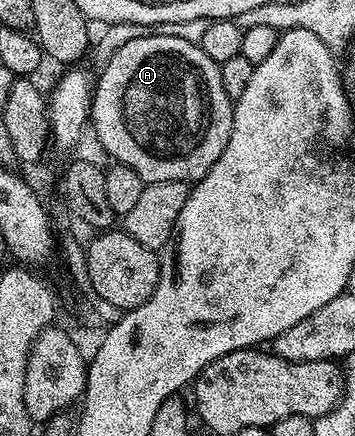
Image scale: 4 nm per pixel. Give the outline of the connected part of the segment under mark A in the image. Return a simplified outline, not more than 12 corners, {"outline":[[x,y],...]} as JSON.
{"outline":[[199,44],[103,63],[90,126],[145,184],[199,182],[234,102]]}

